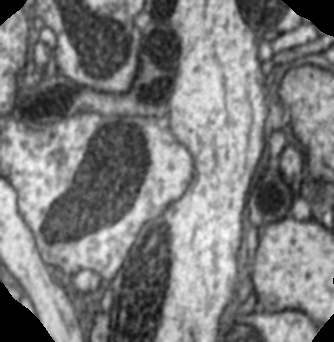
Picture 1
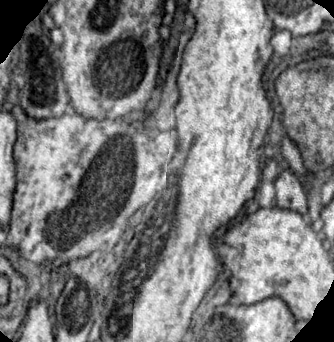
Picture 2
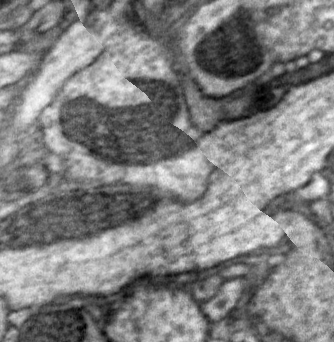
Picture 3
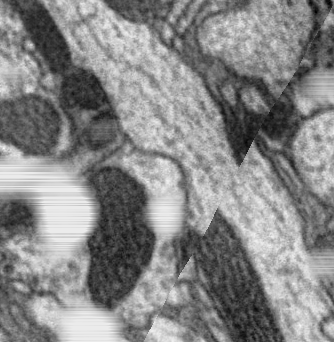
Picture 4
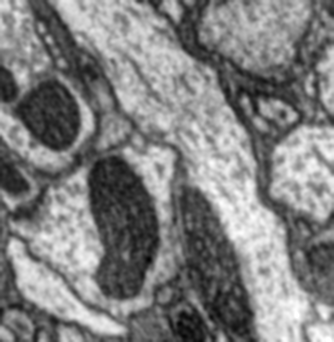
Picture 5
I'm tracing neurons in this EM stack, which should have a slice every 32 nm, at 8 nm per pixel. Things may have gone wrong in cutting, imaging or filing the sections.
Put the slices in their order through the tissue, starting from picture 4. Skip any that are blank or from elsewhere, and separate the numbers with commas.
4, 1, 3, 5, 2

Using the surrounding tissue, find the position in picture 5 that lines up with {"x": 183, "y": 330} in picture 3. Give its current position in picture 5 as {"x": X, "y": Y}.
{"x": 312, "y": 145}

